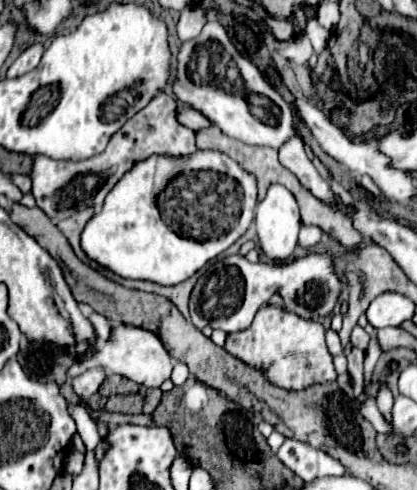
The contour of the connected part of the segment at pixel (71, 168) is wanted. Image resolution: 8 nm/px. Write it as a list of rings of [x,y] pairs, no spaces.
[[[159,92],[153,96],[153,100],[139,110],[133,118],[129,118],[119,132],[115,132],[107,144],[107,148],[91,156],[87,160],[79,162],[69,162],[69,160],[53,160],[41,154],[33,156],[33,166],[31,166],[31,194],[37,200],[37,206],[53,220],[63,220],[71,216],[75,210],[83,208],[99,208],[107,196],[107,192],[117,184],[117,180],[137,162],[143,160],[151,154],[169,154],[173,158],[177,156],[187,156],[197,150],[195,146],[195,134],[181,126],[175,118],[177,102],[173,96]]]

